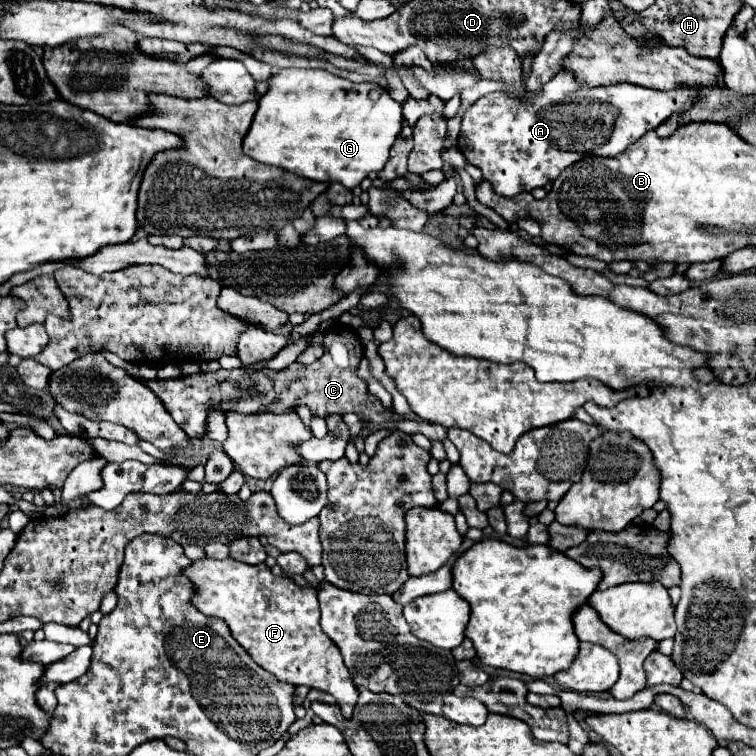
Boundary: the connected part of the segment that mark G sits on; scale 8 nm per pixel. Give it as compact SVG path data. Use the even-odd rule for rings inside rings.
M282 69L280 73L276 73L276 75L270 77L270 89L266 91L266 95L260 97L260 101L258 101L258 111L256 111L254 121L252 121L252 125L250 125L250 129L248 129L248 133L246 133L246 137L244 137L242 149L244 149L244 153L246 153L248 157L252 157L252 159L256 159L256 161L260 161L260 163L286 169L286 171L290 171L290 173L296 173L296 175L306 177L306 179L312 179L312 181L340 183L340 185L344 185L346 189L354 189L354 187L360 185L362 179L366 179L366 175L368 175L370 171L380 171L380 169L386 165L386 161L388 161L388 157L390 157L390 149L392 149L392 145L394 145L394 141L396 141L400 129L402 129L402 107L400 107L400 103L396 103L396 101L388 95L388 91L386 91L384 87L380 87L378 83L368 83L368 81L366 81L366 83L352 83L352 81L342 79L342 77L338 77L338 75L332 75L332 73L324 71L324 69Z

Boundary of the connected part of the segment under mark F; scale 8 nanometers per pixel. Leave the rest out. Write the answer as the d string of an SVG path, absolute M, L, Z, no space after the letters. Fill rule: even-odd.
M210 557L192 561L192 565L182 569L182 575L194 585L192 605L204 615L222 619L230 627L232 637L260 667L280 681L334 695L342 715L346 719L352 717L351 705L358 699L358 689L352 685L344 661L340 661L340 651L336 651L336 645L320 629L316 589L304 589L288 577L272 575L266 563L246 565L232 557L222 561Z

